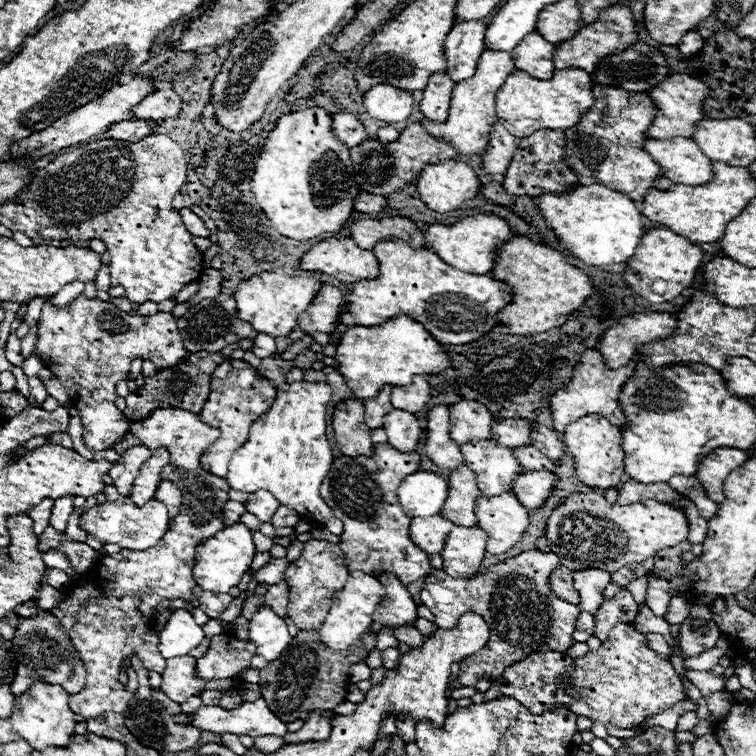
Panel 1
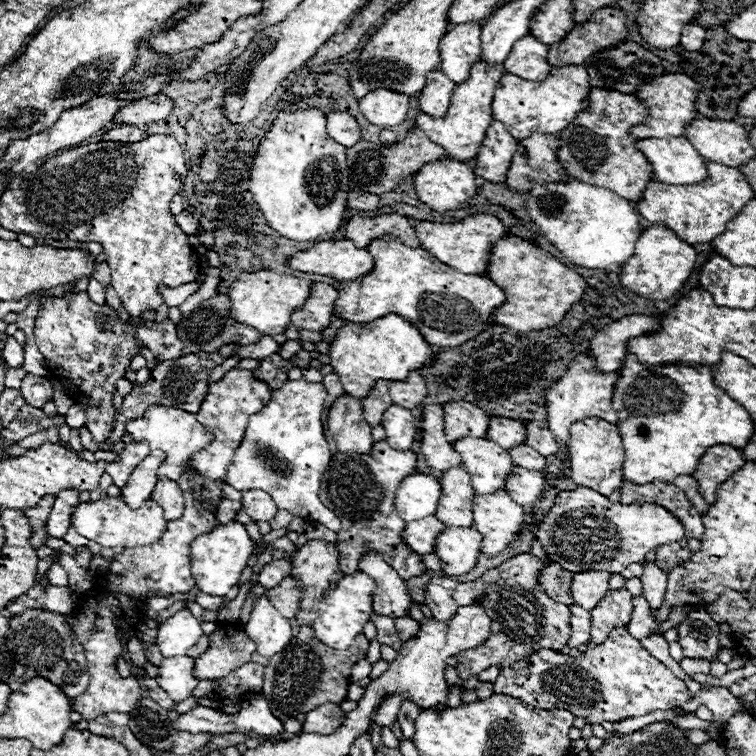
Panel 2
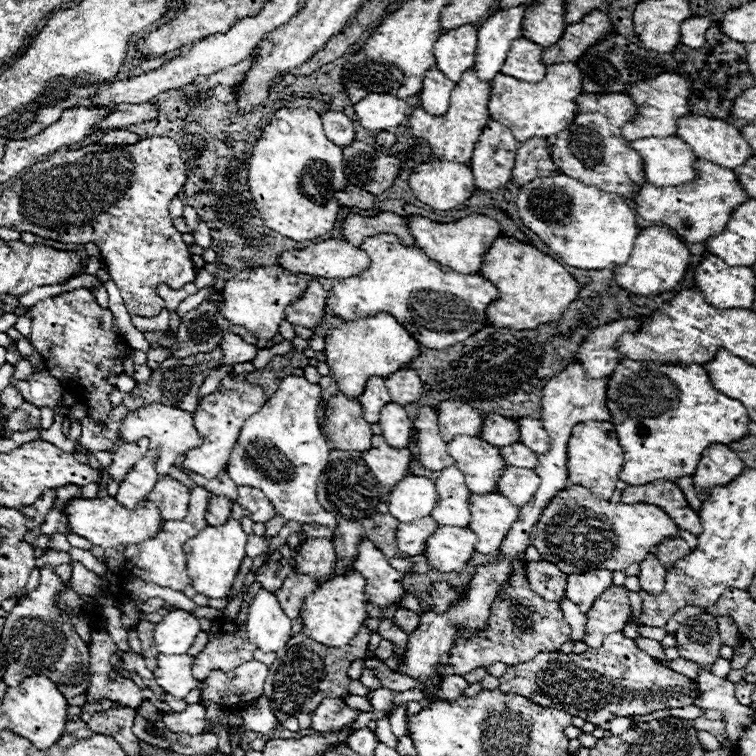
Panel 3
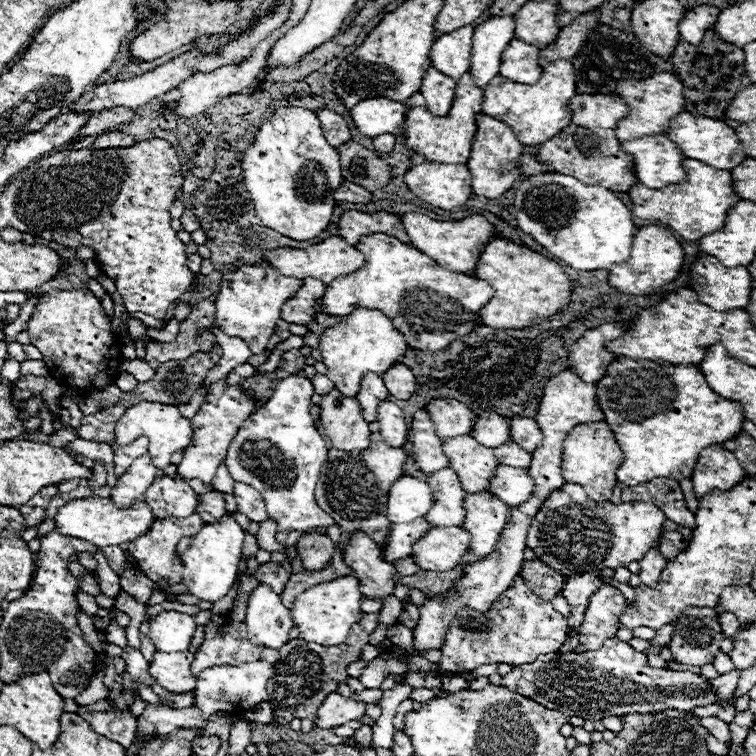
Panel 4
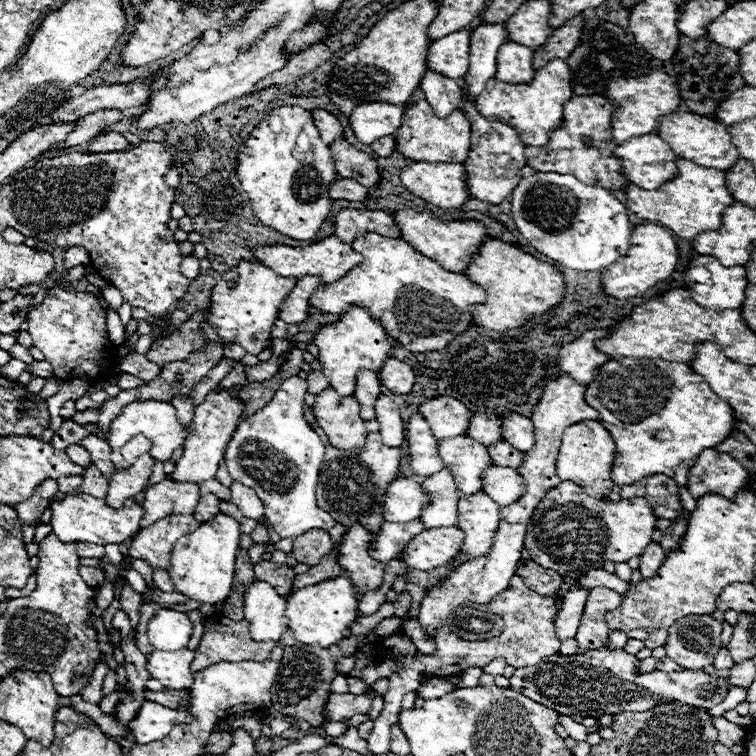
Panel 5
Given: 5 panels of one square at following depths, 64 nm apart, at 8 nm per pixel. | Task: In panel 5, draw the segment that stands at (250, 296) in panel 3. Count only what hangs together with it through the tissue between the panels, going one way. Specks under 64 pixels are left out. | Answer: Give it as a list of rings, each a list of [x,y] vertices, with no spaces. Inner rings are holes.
[[[240,262],[236,268],[222,274],[222,278],[216,282],[212,290],[208,322],[224,340],[242,344],[246,352],[258,356],[266,348],[266,340],[274,320],[278,318],[280,302],[292,292],[296,284],[296,278],[278,276],[274,270],[262,266],[260,262]]]

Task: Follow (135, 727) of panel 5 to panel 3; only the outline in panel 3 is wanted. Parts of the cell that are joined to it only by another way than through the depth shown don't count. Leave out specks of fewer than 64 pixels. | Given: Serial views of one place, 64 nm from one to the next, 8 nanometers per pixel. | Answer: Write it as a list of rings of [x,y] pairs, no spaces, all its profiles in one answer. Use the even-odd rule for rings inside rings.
[[[190,704],[184,712],[164,714],[164,724],[172,732],[202,734],[206,730],[206,708],[202,704]]]

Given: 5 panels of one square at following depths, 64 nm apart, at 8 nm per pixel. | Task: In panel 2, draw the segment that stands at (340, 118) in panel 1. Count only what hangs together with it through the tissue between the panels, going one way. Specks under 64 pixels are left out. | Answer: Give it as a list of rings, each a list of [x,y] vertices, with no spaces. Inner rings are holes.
[[[330,112],[328,116],[328,134],[342,146],[350,148],[354,144],[358,144],[362,140],[362,132],[360,126],[356,122],[354,116],[350,116],[348,112]]]

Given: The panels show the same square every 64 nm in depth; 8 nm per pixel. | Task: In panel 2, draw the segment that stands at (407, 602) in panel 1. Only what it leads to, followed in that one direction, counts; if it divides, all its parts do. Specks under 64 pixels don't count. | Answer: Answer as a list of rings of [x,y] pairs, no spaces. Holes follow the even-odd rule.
[[[378,554],[364,556],[360,562],[360,570],[366,572],[378,584],[378,592],[374,594],[376,614],[390,618],[400,618],[410,614],[412,598],[408,594],[406,582]]]

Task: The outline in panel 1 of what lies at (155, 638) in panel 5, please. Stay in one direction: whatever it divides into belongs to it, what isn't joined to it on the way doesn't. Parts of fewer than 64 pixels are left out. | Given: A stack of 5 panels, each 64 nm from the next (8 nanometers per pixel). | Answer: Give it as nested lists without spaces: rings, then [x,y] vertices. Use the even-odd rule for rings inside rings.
[[[176,610],[168,618],[168,624],[160,630],[158,650],[166,660],[176,656],[186,656],[192,648],[196,648],[202,642],[202,638],[204,632],[194,622],[192,614],[186,610]]]

